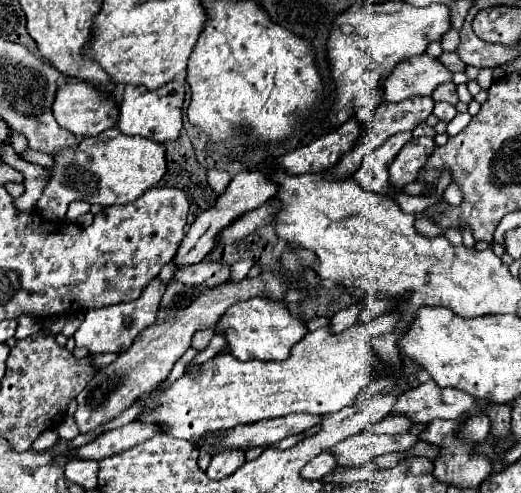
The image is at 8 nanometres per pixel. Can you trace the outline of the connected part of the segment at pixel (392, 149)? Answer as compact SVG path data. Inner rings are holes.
M396 133L392 139L388 139L384 145L380 145L376 151L370 151L360 167L356 169L354 181L363 189L374 191L374 193L384 193L388 191L388 168L394 161L396 153L412 139L412 133Z

